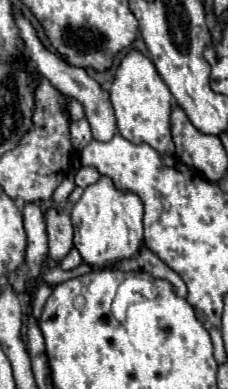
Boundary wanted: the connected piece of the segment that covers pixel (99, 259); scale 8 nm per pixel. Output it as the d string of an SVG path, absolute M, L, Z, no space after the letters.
M102 176L96 184L88 186L82 198L74 204L70 216L74 224L74 246L82 256L82 262L92 270L104 270L120 260L138 256L142 246L142 202L132 192L120 192L112 180Z

